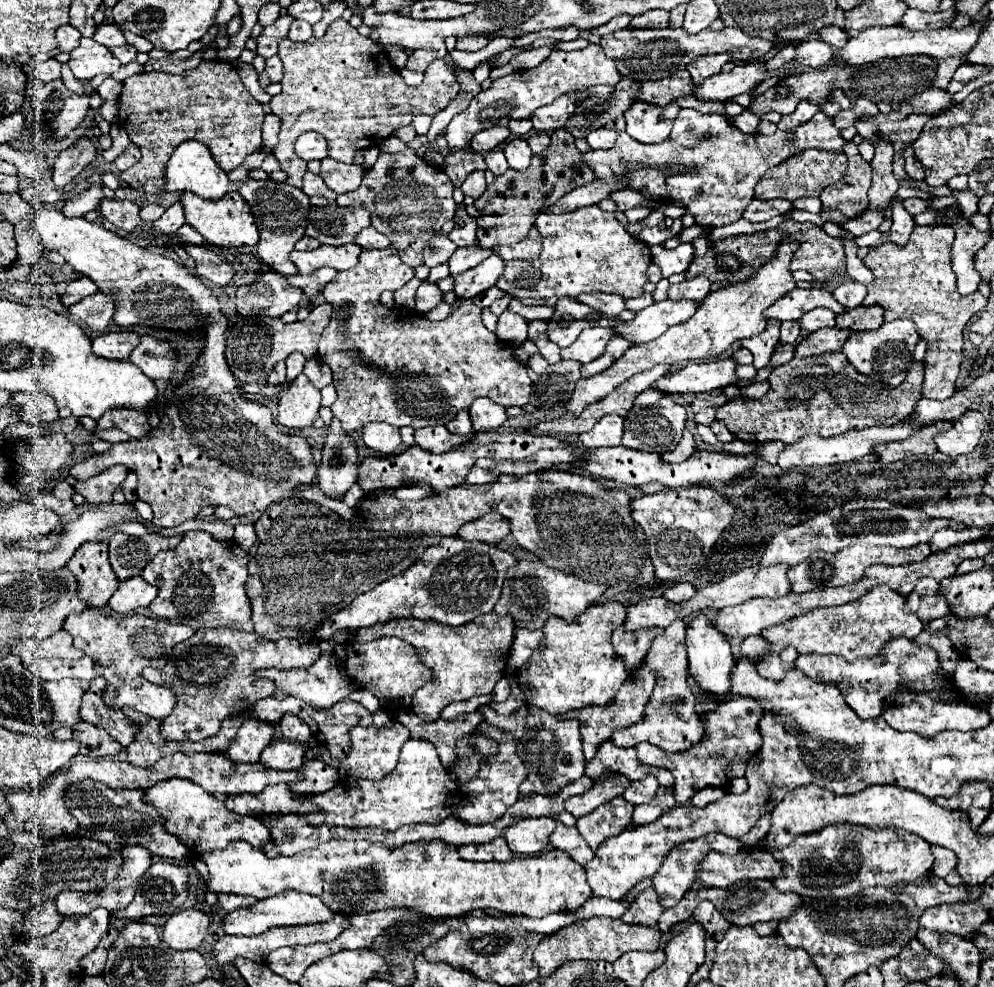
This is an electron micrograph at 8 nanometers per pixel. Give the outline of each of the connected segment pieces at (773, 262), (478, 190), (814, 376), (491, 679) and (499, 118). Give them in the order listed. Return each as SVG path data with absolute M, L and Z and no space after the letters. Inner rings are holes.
M786 237L778 245L774 257L768 259L768 263L764 263L744 283L742 281L730 283L724 289L712 291L710 295L704 297L704 301L698 305L696 313L688 321L670 327L660 339L656 339L652 343L644 343L644 347L630 347L606 371L594 375L594 377L588 377L588 379L580 379L576 383L574 401L570 403L570 413L580 413L586 405L592 405L592 403L604 399L608 393L612 393L620 383L624 383L632 375L652 369L658 363L668 363L668 365L672 365L672 369L678 369L678 365L706 361L708 357L716 357L716 355L724 353L734 341L762 333L768 325L762 311L768 309L774 301L778 301L782 295L786 295L788 291L792 291L796 287L796 281L792 279L792 271L788 269L792 255L796 251L798 251L798 241Z
M474 171L466 177L466 181L462 183L462 191L464 195L470 195L474 199L478 199L484 191L486 191L486 181L484 181L484 171Z
M824 353L820 357L792 359L770 375L770 391L760 399L734 397L716 411L716 419L724 421L730 433L746 443L796 443L804 433L820 433L822 437L840 435L840 431L866 429L872 425L890 427L912 419L916 403L922 399L924 363L914 365L904 383L888 387L880 381L860 375L842 353Z
M494 611L480 615L478 619L450 627L438 621L420 621L420 619L392 619L388 623L376 623L350 634L348 643L368 643L380 637L398 637L412 643L426 667L434 671L432 683L426 683L412 697L412 711L424 721L438 721L446 705L454 701L464 701L474 695L492 693L496 681L504 677L504 667L514 635L512 615L496 615Z
M588 45L582 51L570 53L554 49L542 65L504 75L496 79L490 89L484 89L480 95L476 95L466 111L452 117L450 127L446 127L446 141L452 149L466 149L476 133L494 125L508 125L508 121L512 119L528 119L534 109L550 105L562 93L578 93L594 85L616 85L618 81L620 75L616 71L616 63L612 63L612 59L604 55L600 45Z

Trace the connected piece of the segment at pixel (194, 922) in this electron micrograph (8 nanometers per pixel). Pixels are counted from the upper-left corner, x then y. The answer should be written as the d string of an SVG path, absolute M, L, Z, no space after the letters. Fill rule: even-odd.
M182 909L180 913L172 915L164 925L162 941L168 943L172 949L196 949L206 933L208 933L208 915L200 909Z

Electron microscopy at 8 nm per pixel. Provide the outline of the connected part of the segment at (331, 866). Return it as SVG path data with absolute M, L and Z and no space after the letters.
M440 839L394 848L368 841L328 841L294 857L268 859L260 849L240 841L230 843L224 851L204 851L200 859L210 869L208 889L214 893L268 899L294 889L320 897L330 911L344 915L408 907L428 917L460 917L474 909L544 917L562 907L576 909L592 897L584 867L556 849L538 857L484 863L460 859L457 847Z

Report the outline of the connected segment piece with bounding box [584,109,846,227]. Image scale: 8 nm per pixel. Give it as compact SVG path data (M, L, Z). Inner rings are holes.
M682 109L674 121L670 137L664 143L642 145L626 133L620 133L612 151L584 153L584 163L592 167L598 179L628 175L630 189L658 197L664 203L680 201L688 207L698 225L720 227L742 219L746 207L754 199L756 183L768 169L804 149L842 151L844 143L846 141L840 137L834 121L824 113L816 113L808 123L796 129L776 131L774 135L764 137L758 133L744 135L720 115L704 115L694 109ZM706 133L716 133L716 139L704 137Z

